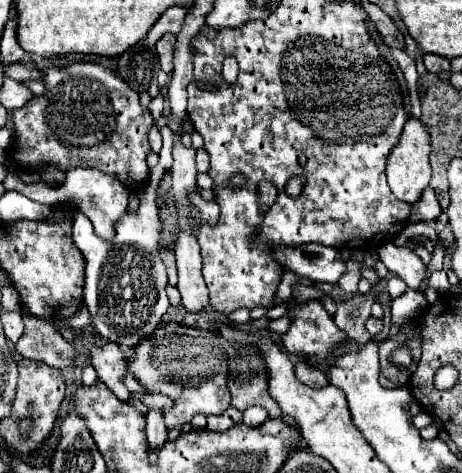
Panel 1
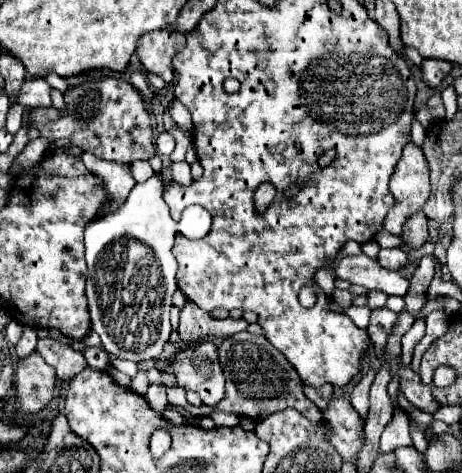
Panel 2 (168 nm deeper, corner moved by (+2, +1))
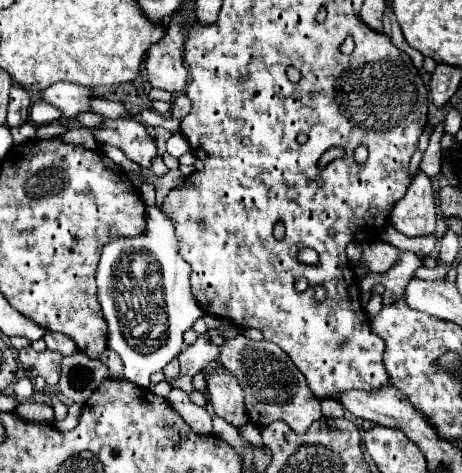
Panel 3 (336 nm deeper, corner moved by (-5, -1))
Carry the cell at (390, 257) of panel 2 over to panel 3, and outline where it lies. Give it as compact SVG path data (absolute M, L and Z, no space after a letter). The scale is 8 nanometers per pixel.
M368 240L362 244L364 254L362 260L372 268L372 272L388 272L400 258L400 250L394 248L392 244L384 244L380 240Z

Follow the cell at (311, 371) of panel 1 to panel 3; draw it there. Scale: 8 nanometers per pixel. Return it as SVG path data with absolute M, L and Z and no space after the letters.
M322 398L322 414L326 418L344 418L344 408L338 400L332 400L332 398Z

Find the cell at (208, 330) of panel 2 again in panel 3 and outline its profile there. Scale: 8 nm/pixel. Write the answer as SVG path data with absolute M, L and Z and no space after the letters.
M204 332L204 334L198 334L196 342L186 346L180 354L178 354L178 360L180 360L180 376L172 382L174 388L180 388L184 392L192 392L192 376L200 370L204 370L212 360L218 358L222 346L210 342L210 332Z

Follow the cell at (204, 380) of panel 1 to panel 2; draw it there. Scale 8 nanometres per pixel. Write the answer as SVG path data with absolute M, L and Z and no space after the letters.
M211 342L203 344L187 344L185 350L177 352L171 360L169 372L173 372L179 380L179 386L185 390L195 390L205 406L217 406L225 398L225 376L217 360L217 346Z

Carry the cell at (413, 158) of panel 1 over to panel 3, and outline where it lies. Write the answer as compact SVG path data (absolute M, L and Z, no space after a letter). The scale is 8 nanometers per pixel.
M418 170L402 200L392 210L392 226L406 236L436 232L436 192L430 178Z

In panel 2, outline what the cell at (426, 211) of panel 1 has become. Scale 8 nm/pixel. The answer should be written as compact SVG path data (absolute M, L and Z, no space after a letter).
M423 212L415 214L413 218L409 218L403 226L403 232L401 232L401 238L403 242L409 246L409 248L421 248L427 238L429 238L429 230L427 230L427 218Z

